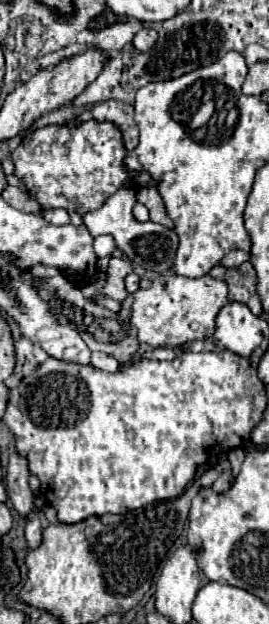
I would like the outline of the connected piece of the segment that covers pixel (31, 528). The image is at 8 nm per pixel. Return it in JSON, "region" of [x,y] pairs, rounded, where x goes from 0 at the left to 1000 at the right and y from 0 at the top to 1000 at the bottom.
{"region":[[[134,821],[97,830],[97,869],[112,878],[141,878],[156,872],[156,843]]]}

